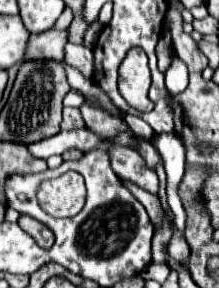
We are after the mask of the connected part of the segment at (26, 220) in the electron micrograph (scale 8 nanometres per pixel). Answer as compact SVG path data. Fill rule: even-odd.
M20 214L20 218L18 218L18 224L20 224L20 228L22 230L26 230L42 248L48 248L48 246L52 246L52 242L54 242L54 234L52 234L52 230L48 228L48 226L44 226L42 222L38 222L38 220L34 220L32 216L26 216L26 214Z

